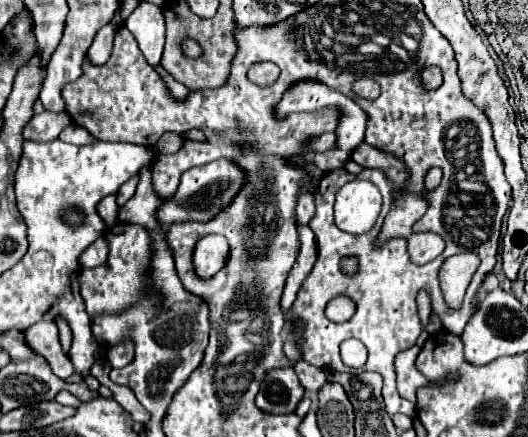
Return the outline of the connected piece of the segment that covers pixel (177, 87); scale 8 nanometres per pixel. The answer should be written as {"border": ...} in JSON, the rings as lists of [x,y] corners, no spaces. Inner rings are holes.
{"border":[[[161,65],[155,66],[155,69],[166,83],[170,93],[172,93],[176,99],[184,99],[184,97],[188,95],[190,90],[176,81]]]}

